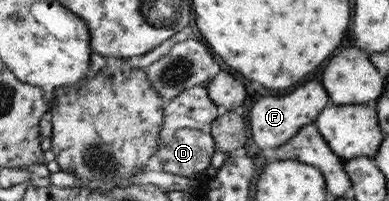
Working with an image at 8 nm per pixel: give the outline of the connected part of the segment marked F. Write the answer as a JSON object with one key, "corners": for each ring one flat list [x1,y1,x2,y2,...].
{"corners":[[315,81,295,87,294,90,283,96,261,96,249,110,251,138,257,148,261,150,277,148,287,142,303,125,314,123,315,117,328,104,327,91,321,84,315,84]]}

